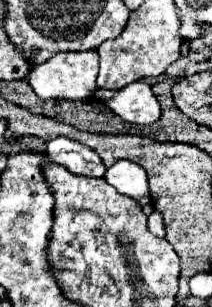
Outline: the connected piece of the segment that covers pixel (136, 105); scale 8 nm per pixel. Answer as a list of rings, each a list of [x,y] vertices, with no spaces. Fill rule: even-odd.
[[[134,81],[118,91],[98,89],[96,97],[126,123],[150,125],[160,119],[160,103],[146,81]]]

